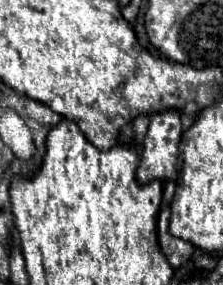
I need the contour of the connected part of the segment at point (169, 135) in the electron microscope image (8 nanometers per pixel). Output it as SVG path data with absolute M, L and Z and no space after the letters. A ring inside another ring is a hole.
M177 109L153 113L149 131L143 141L137 181L139 183L149 183L153 179L175 181L179 141L181 141L181 113Z

